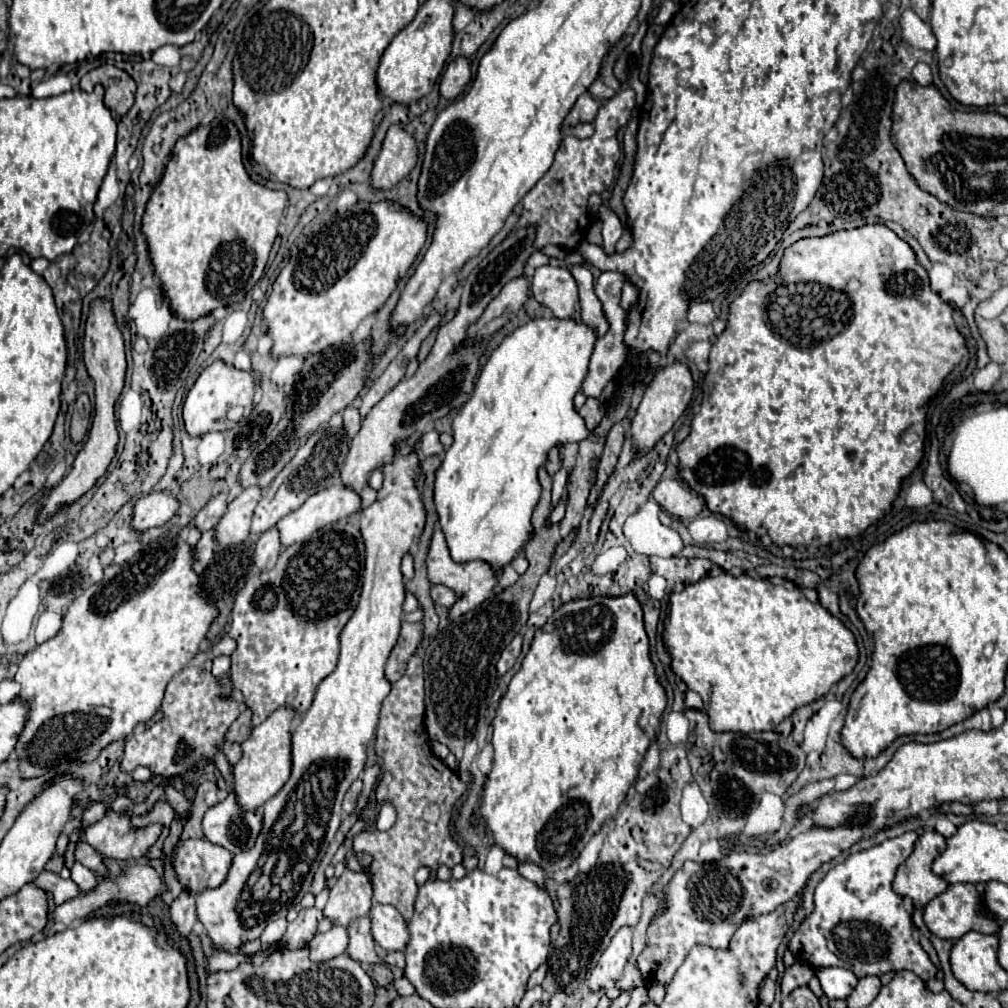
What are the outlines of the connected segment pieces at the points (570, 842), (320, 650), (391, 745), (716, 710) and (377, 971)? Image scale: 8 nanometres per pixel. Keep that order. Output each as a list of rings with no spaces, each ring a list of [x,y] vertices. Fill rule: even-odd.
[[[633,593],[623,595],[623,597],[575,599],[575,601],[561,605],[547,619],[547,623],[535,633],[531,649],[521,663],[521,669],[513,675],[513,679],[507,687],[507,693],[499,701],[497,715],[491,723],[491,727],[493,727],[493,737],[491,737],[493,769],[487,775],[487,781],[483,785],[481,805],[471,815],[471,823],[475,827],[483,827],[489,835],[493,833],[493,843],[499,845],[507,855],[515,857],[519,863],[535,863],[545,871],[545,875],[553,875],[557,871],[567,869],[579,857],[583,847],[589,843],[589,839],[605,825],[605,821],[609,821],[617,813],[629,787],[635,783],[643,755],[649,749],[649,745],[655,741],[655,735],[659,731],[661,713],[665,709],[665,703],[667,703],[665,691],[659,685],[655,667],[649,659],[649,639],[647,639],[647,633],[643,627],[643,611]],[[591,633],[609,633],[609,635],[597,643],[591,643]]]
[[[347,519],[331,523],[311,535],[309,541],[297,543],[281,551],[277,565],[269,573],[253,575],[245,581],[241,593],[237,593],[229,637],[237,641],[237,649],[231,653],[231,683],[243,691],[245,705],[253,711],[253,725],[263,723],[277,707],[291,707],[297,715],[303,715],[317,691],[321,679],[325,679],[337,665],[339,657],[339,633],[351,619],[361,593],[361,577],[365,565],[365,545],[359,527]]]
[[[413,655],[407,663],[405,675],[393,683],[391,693],[383,701],[379,727],[377,727],[377,739],[375,739],[375,751],[383,759],[383,779],[379,781],[379,785],[375,789],[377,803],[379,805],[391,803],[397,811],[397,823],[385,833],[363,831],[353,841],[353,851],[365,851],[365,853],[373,855],[373,863],[367,869],[371,883],[373,883],[373,899],[379,903],[393,905],[403,915],[403,919],[407,923],[413,915],[413,905],[415,905],[415,897],[417,897],[417,885],[415,885],[417,869],[427,867],[431,871],[437,871],[443,863],[452,869],[463,861],[463,849],[449,835],[449,817],[451,817],[453,803],[465,793],[467,787],[457,777],[455,771],[451,771],[437,755],[433,755],[433,751],[427,743],[423,717],[425,717],[423,661],[419,655]]]
[[[721,573],[717,577],[707,575],[707,577],[699,579],[697,583],[685,585],[681,591],[671,593],[669,601],[671,601],[671,607],[669,607],[669,619],[667,619],[665,631],[663,631],[663,641],[665,641],[665,649],[671,655],[671,669],[687,685],[687,689],[697,691],[701,695],[703,705],[705,705],[705,713],[709,715],[709,725],[717,733],[723,733],[723,731],[751,733],[751,731],[769,731],[769,729],[777,727],[783,719],[791,717],[791,713],[795,709],[799,709],[799,707],[823,697],[825,693],[829,693],[829,689],[837,681],[841,681],[845,675],[849,675],[853,671],[853,667],[857,665],[857,659],[859,659],[859,649],[857,649],[853,633],[837,617],[833,617],[827,609],[823,609],[819,603],[811,603],[809,599],[805,599],[801,589],[797,589],[797,587],[785,589],[781,585],[767,581],[767,579],[753,579],[749,575],[733,577],[733,575]]]
[[[384,963],[376,964],[373,968],[374,979],[381,987],[386,987],[393,982],[392,972]]]

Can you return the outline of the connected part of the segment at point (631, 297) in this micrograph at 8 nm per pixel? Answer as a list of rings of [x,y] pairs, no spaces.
[[[625,283],[625,285],[623,285],[621,307],[623,307],[625,311],[629,311],[633,305],[637,305],[637,297],[639,297],[639,293],[637,293],[637,287],[635,287],[633,283]]]

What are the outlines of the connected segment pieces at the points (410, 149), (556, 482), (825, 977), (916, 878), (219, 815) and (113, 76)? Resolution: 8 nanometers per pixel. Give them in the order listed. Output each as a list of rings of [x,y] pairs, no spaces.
[[[391,125],[381,151],[373,163],[371,187],[373,189],[391,189],[401,179],[405,179],[417,163],[417,145],[411,133],[399,125]]]
[[[562,467],[558,472],[556,472],[552,479],[552,506],[555,507],[561,499],[562,495],[566,493],[566,486],[568,482],[569,473]]]
[[[841,967],[819,969],[817,977],[829,999],[847,999],[859,981],[849,969],[841,969]]]
[[[935,829],[921,833],[915,841],[913,853],[899,865],[895,873],[893,891],[901,897],[911,897],[917,905],[925,905],[933,897],[943,893],[947,889],[947,881],[931,871],[933,859],[943,851],[943,835],[939,835]]]
[[[235,793],[217,805],[213,805],[203,817],[205,837],[229,849],[231,853],[241,853],[253,847],[261,831],[261,811],[243,811],[237,805]]]
[[[101,65],[101,67],[89,71],[87,75],[83,75],[79,87],[89,93],[97,83],[101,83],[105,87],[107,97],[109,97],[109,109],[115,115],[125,115],[131,109],[131,105],[135,101],[137,85],[127,71],[117,69],[115,65]]]

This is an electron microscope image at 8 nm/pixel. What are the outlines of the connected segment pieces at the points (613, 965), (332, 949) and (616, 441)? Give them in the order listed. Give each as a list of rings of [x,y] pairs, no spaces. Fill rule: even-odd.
[[[621,927],[603,951],[597,967],[591,971],[587,983],[591,989],[603,989],[609,981],[617,981],[631,955],[631,927]]]
[[[341,925],[331,927],[327,933],[317,933],[309,943],[309,959],[311,961],[329,961],[341,953],[345,953],[349,943],[347,929]]]
[[[625,417],[622,421],[615,423],[607,434],[605,449],[603,449],[603,455],[601,455],[601,461],[599,461],[599,467],[597,467],[597,481],[595,481],[593,489],[591,489],[589,503],[595,503],[595,501],[599,499],[605,481],[607,481],[609,475],[613,473],[615,463],[617,463],[617,459],[619,459],[619,455],[621,455],[625,434],[627,434],[629,426],[630,424]]]

